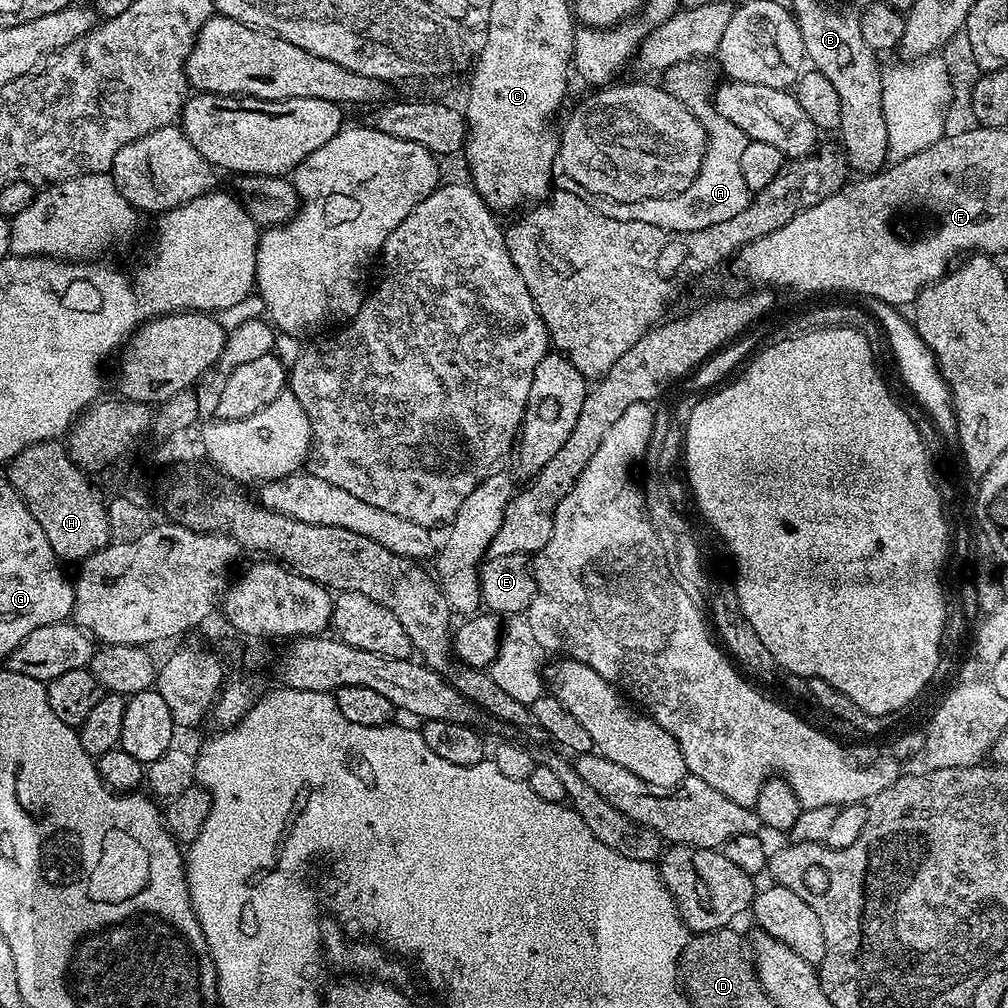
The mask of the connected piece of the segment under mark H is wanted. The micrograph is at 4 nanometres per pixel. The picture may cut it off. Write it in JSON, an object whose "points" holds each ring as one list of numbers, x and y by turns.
{"points":[[59,439,43,440,34,446,26,446,22,454,18,454,6,465,6,478,14,486,14,490,26,502,30,514,34,514,34,522,42,526,42,534,46,534,46,542,54,550,57,561,76,560,83,562,90,554,102,550,110,542,110,526,108,525,108,505,106,496,98,489,92,488,89,473,85,472,68,456,68,449]]}

